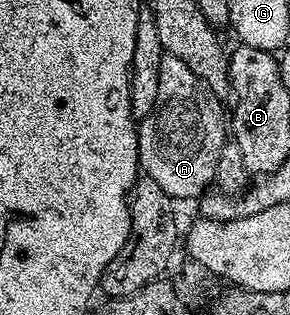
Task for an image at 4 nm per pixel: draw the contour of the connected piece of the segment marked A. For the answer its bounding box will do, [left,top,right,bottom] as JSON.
[136,55,228,202]

